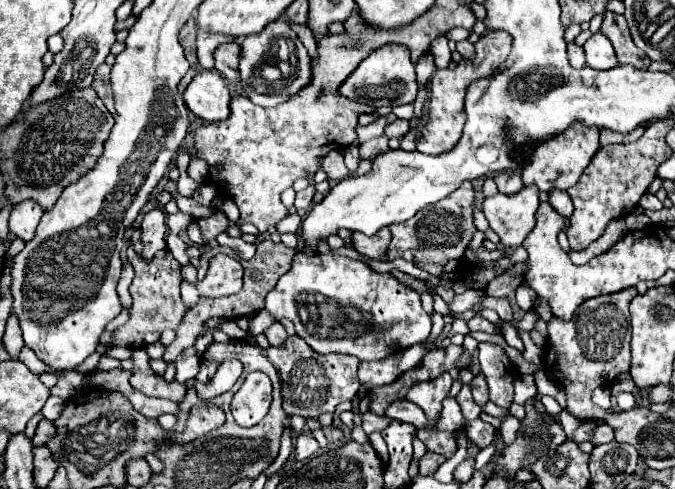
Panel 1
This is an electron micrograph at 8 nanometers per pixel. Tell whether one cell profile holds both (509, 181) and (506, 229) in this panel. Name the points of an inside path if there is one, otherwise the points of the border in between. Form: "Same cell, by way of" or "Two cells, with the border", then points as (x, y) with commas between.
Two cells, with the border (499, 193), (505, 195), (517, 194), (518, 192), (520, 192), (520, 190), (522, 190), (522, 188), (525, 185)

